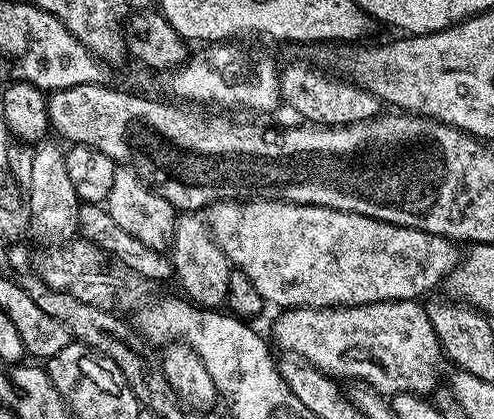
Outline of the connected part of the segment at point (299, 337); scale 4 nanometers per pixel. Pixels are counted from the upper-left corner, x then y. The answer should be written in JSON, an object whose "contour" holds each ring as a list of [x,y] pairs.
{"contour":[[[384,300],[383,302],[375,302],[374,304],[360,304],[359,306],[355,306],[354,308],[287,308],[284,309],[280,313],[281,317],[278,318],[277,321],[273,324],[273,336],[272,339],[275,341],[277,339],[277,344],[282,349],[280,350],[282,353],[285,354],[292,354],[295,356],[301,357],[302,360],[306,360],[308,364],[314,364],[315,367],[319,369],[319,371],[325,373],[327,376],[331,376],[336,378],[338,381],[344,382],[343,380],[349,380],[348,382],[360,382],[362,385],[365,385],[368,388],[373,389],[377,393],[380,393],[382,396],[386,398],[392,398],[397,395],[399,392],[415,392],[418,394],[429,394],[434,391],[438,387],[439,381],[437,381],[437,367],[440,366],[441,362],[443,363],[443,355],[441,351],[441,346],[438,338],[436,338],[436,334],[434,330],[432,330],[431,322],[428,318],[428,314],[425,310],[425,307],[422,303],[419,303],[417,300]]]}

